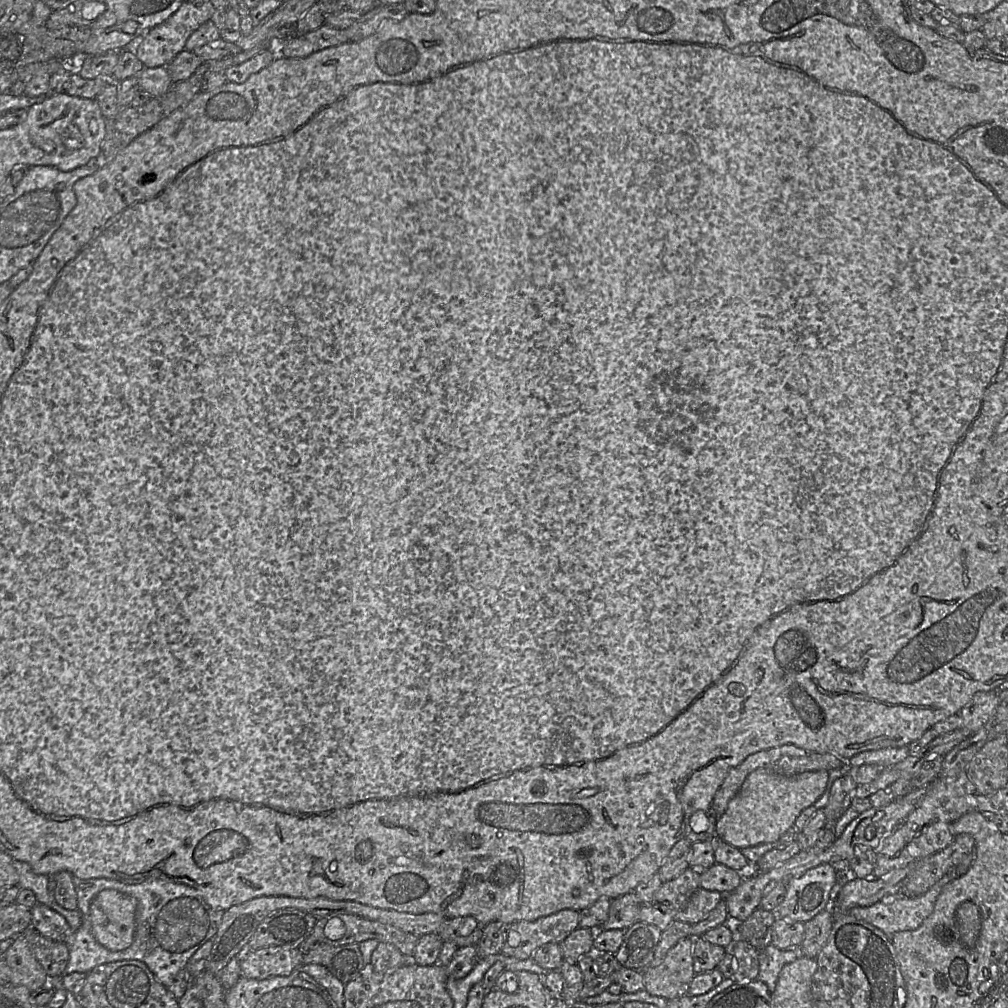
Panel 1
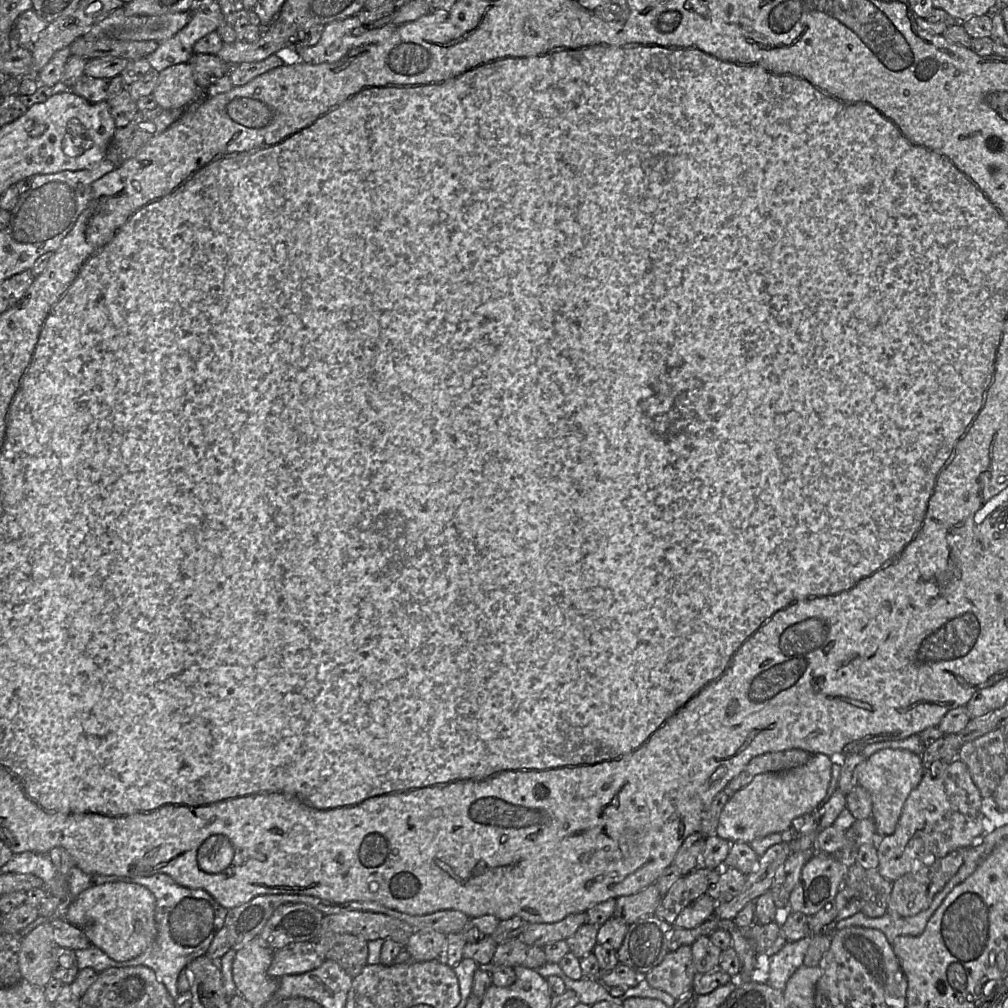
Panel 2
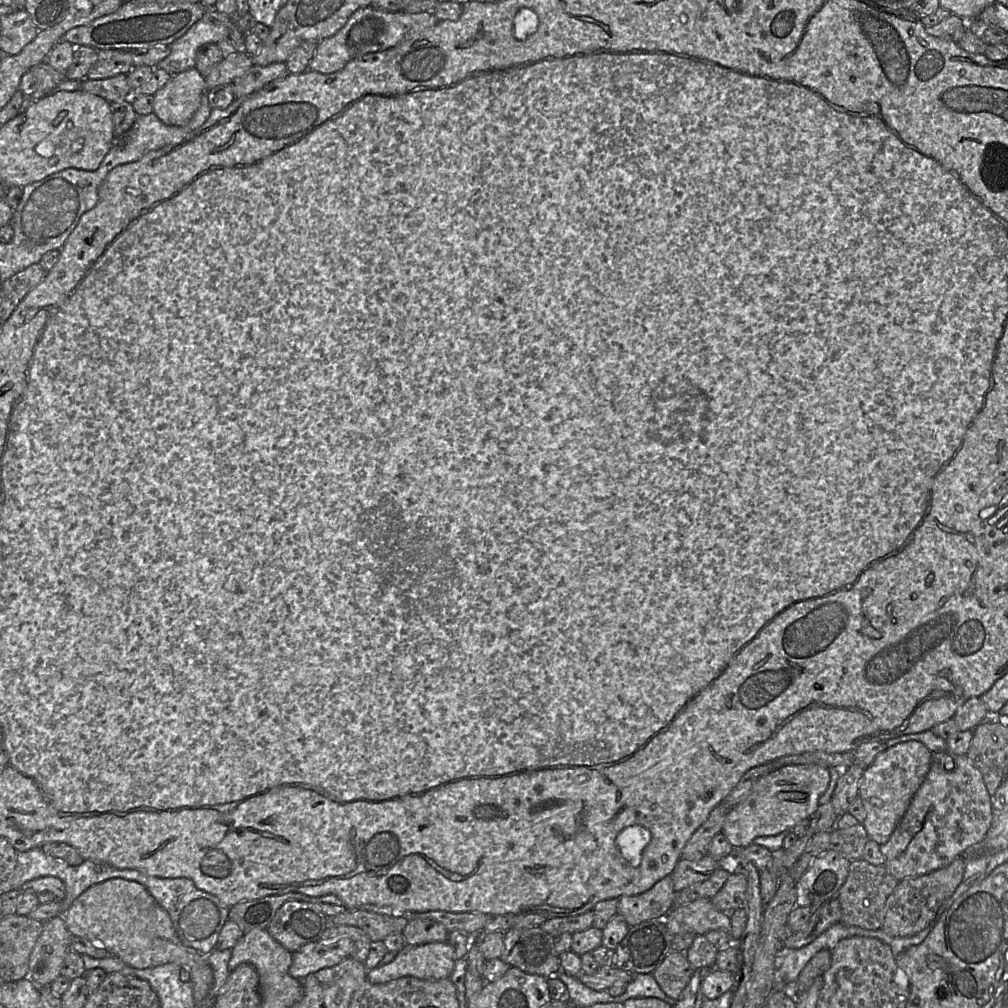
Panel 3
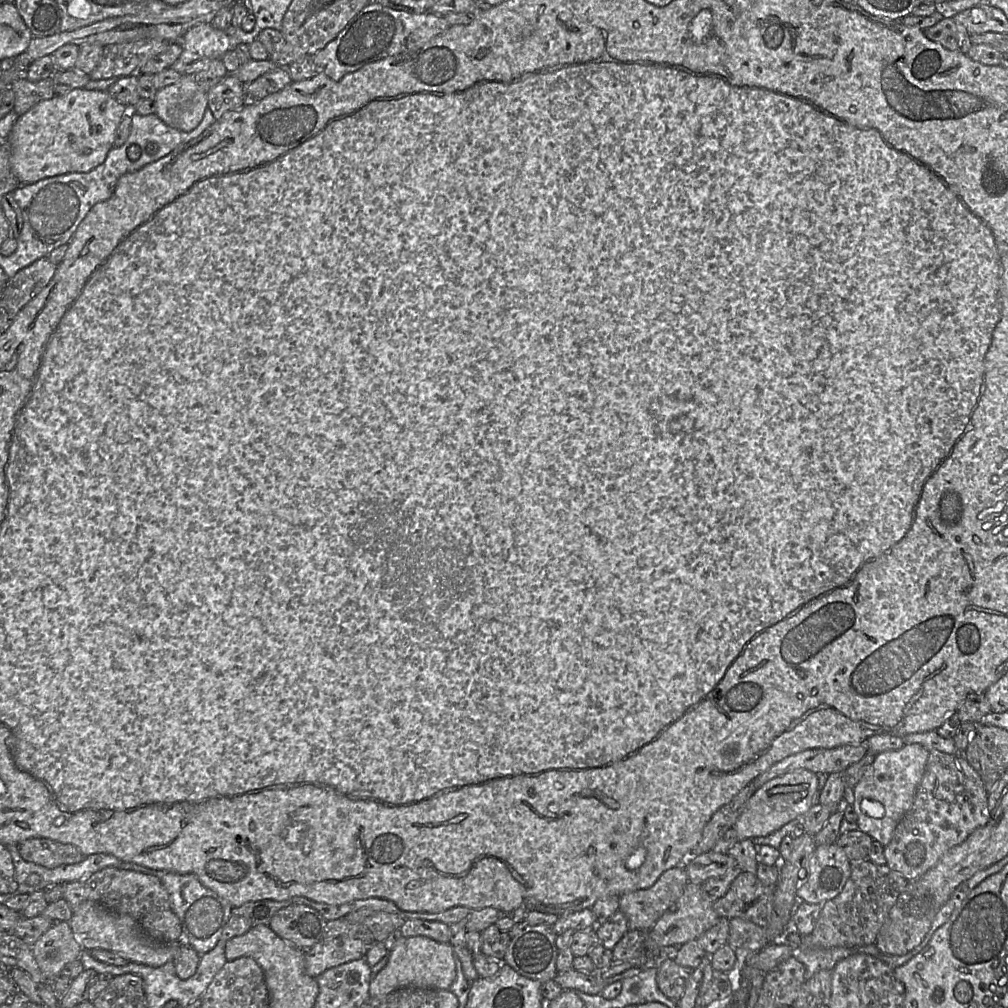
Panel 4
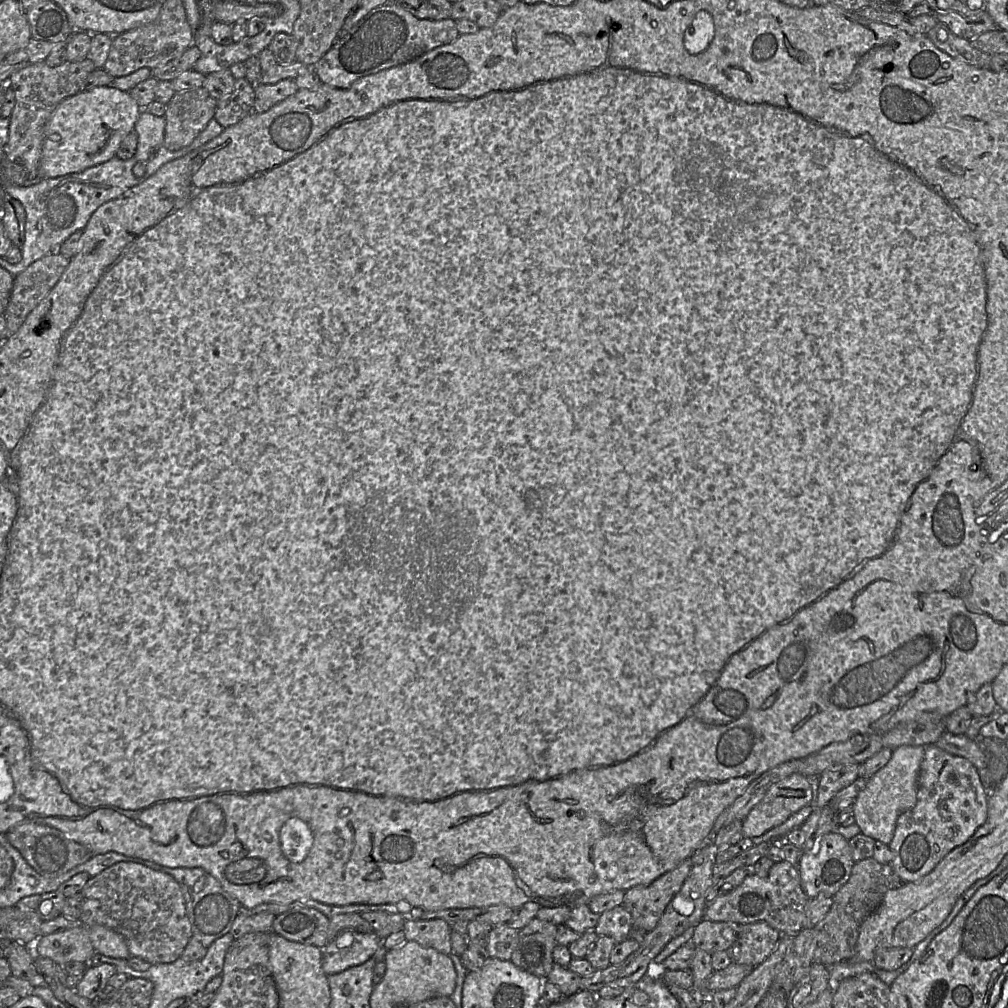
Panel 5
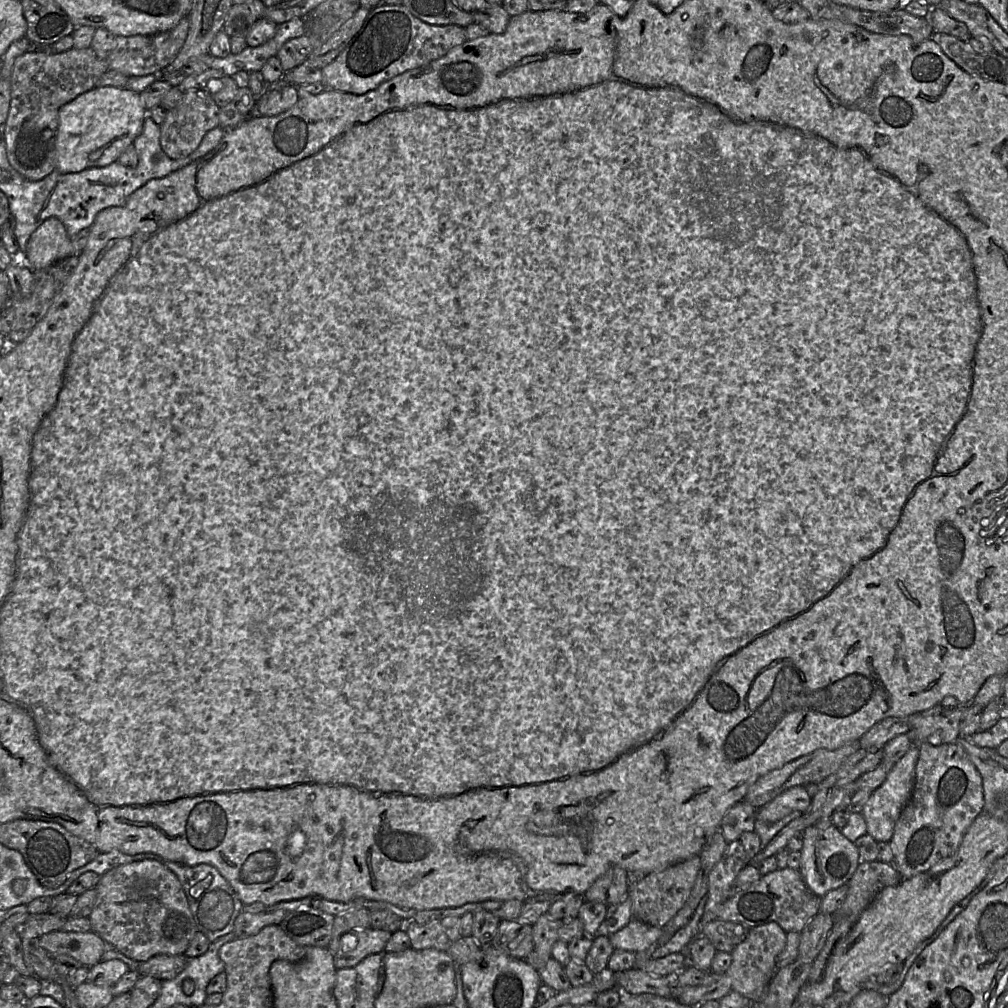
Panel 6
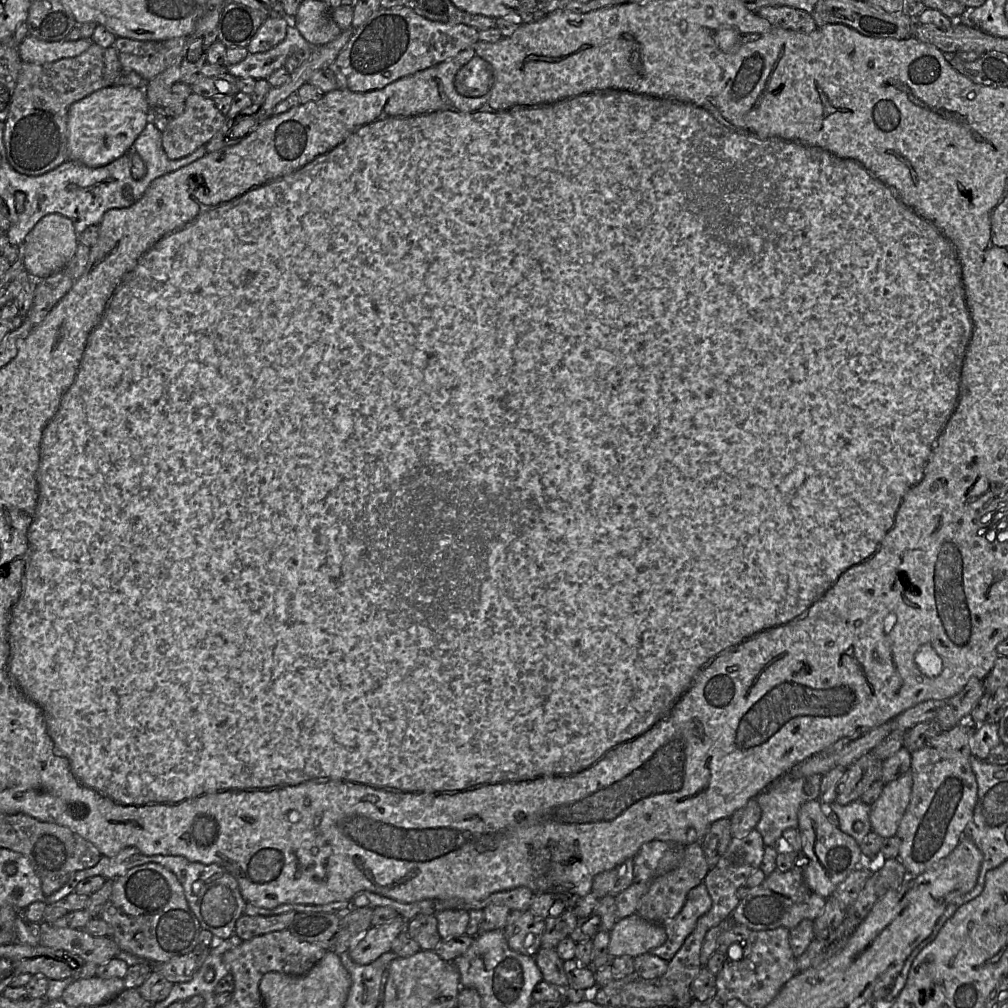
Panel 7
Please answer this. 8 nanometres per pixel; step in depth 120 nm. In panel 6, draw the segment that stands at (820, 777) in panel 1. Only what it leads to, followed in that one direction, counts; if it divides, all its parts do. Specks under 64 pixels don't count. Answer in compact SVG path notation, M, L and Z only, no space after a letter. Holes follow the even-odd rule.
M802 785L785 790L771 801L757 809L756 818L767 822L776 822L793 811L804 813L808 810L812 798Z

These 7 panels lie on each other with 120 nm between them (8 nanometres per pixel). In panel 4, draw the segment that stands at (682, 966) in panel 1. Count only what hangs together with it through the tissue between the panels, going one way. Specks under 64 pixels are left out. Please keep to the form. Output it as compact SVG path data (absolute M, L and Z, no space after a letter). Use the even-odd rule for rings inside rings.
M662 958L658 963L658 987L670 999L679 1000L685 992L693 970L678 965L674 959Z

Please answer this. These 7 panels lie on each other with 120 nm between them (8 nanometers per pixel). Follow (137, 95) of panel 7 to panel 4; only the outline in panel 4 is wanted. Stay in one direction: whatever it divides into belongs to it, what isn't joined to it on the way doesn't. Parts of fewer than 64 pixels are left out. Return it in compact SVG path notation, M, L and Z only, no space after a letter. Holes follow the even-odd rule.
M85 88L39 102L17 118L7 138L14 175L21 185L27 185L53 176L93 170L114 147L117 128L130 109L107 91Z

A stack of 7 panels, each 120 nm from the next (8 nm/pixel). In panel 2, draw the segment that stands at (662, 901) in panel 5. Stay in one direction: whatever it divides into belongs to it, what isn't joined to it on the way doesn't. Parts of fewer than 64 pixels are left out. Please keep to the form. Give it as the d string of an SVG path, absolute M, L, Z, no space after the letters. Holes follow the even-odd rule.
M653 883L632 895L616 898L613 916L629 925L641 917L654 915L661 897Z

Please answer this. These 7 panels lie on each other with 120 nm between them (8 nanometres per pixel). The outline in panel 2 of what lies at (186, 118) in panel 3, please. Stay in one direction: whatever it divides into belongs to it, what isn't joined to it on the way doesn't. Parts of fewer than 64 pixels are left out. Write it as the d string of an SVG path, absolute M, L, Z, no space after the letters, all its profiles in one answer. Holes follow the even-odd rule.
M181 63L159 72L152 95L163 109L187 108L197 101L198 86L191 64Z

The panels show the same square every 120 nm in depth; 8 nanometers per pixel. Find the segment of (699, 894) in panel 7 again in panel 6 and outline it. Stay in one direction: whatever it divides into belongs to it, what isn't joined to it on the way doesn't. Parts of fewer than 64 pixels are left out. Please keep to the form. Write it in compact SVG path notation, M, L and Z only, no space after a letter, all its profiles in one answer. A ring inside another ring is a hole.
M703 898L698 904L689 923L680 928L666 943L656 946L650 954L650 958L656 960L664 958L671 953L685 953L689 944L699 935L699 922L702 918L705 905L706 898Z

